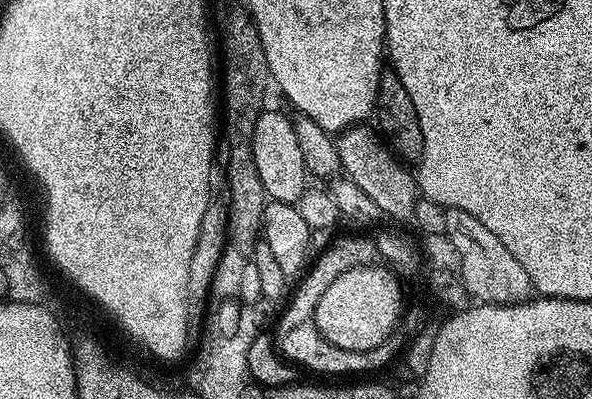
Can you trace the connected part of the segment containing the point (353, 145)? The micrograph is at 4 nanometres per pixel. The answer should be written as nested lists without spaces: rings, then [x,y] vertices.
[[[358,124],[340,131],[335,141],[344,177],[351,179],[371,200],[375,200],[378,211],[389,218],[412,219],[416,202],[419,199],[419,187],[414,171],[406,163],[398,160],[393,151],[385,145],[376,129]]]

